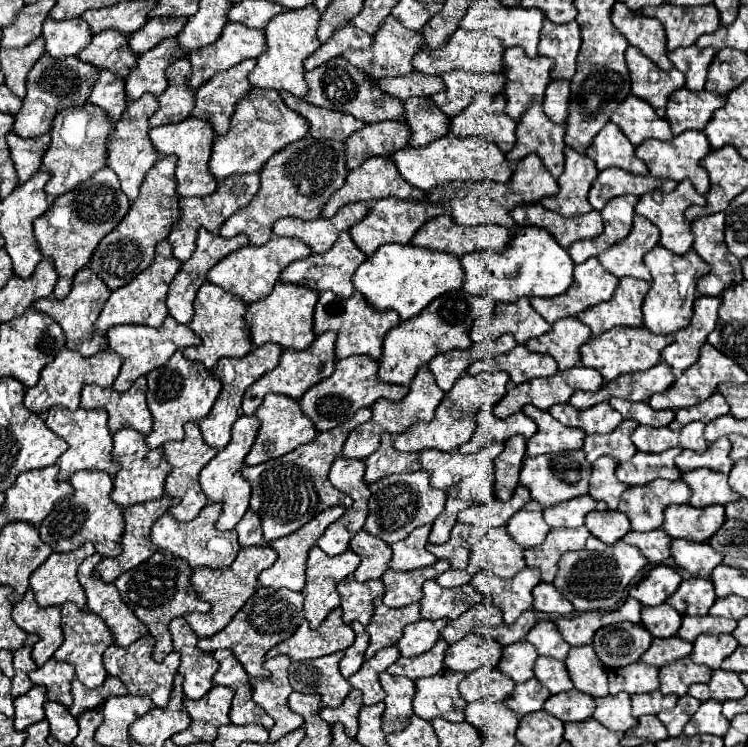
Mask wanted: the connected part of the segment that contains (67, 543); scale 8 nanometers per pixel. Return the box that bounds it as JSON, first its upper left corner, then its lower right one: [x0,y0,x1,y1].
[39,471,123,557]

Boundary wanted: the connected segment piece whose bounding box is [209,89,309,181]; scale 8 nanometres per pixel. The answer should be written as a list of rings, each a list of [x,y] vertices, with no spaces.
[[[251,89],[247,97],[243,97],[229,123],[227,135],[215,137],[213,141],[213,151],[209,159],[209,173],[217,181],[233,175],[233,173],[259,173],[265,161],[283,149],[285,145],[299,141],[301,137],[307,135],[307,121],[293,113],[283,99],[279,97],[277,91],[269,89]]]

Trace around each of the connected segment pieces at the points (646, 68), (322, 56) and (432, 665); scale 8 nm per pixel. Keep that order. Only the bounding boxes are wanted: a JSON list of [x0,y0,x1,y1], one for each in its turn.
[[625,47,685,117],[303,23,373,71],[387,639,447,679]]

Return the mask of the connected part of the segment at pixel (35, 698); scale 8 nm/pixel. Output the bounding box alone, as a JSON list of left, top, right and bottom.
[15,685,45,731]

